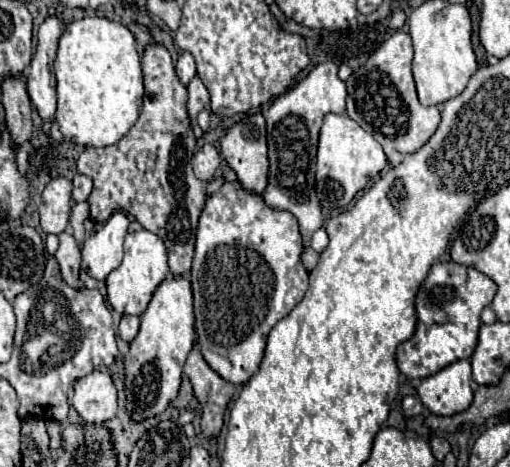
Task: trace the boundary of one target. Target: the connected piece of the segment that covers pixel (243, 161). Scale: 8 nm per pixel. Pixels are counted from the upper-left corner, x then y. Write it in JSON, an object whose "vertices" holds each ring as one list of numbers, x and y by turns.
{"vertices":[[260,112,234,124,222,138,220,150,222,150,222,156,226,158,228,166,236,172,238,180,242,182,242,186,246,190,252,190,256,194,262,194,262,190,266,190,270,162,268,162,268,146,266,146,266,122]]}

